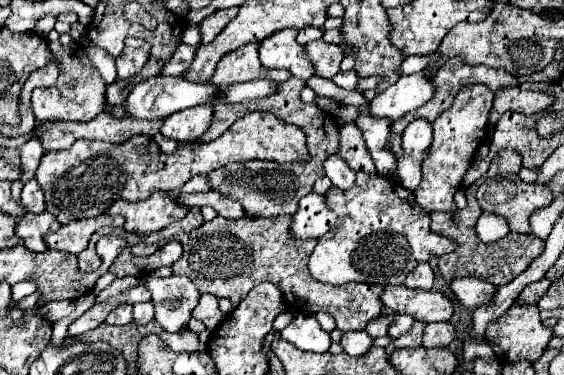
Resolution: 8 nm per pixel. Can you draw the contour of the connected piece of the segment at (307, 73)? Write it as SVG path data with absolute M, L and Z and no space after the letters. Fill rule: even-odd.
M283 29L267 37L259 47L261 65L267 69L287 69L295 77L307 81L315 69L305 53L305 45L297 43L297 29Z

